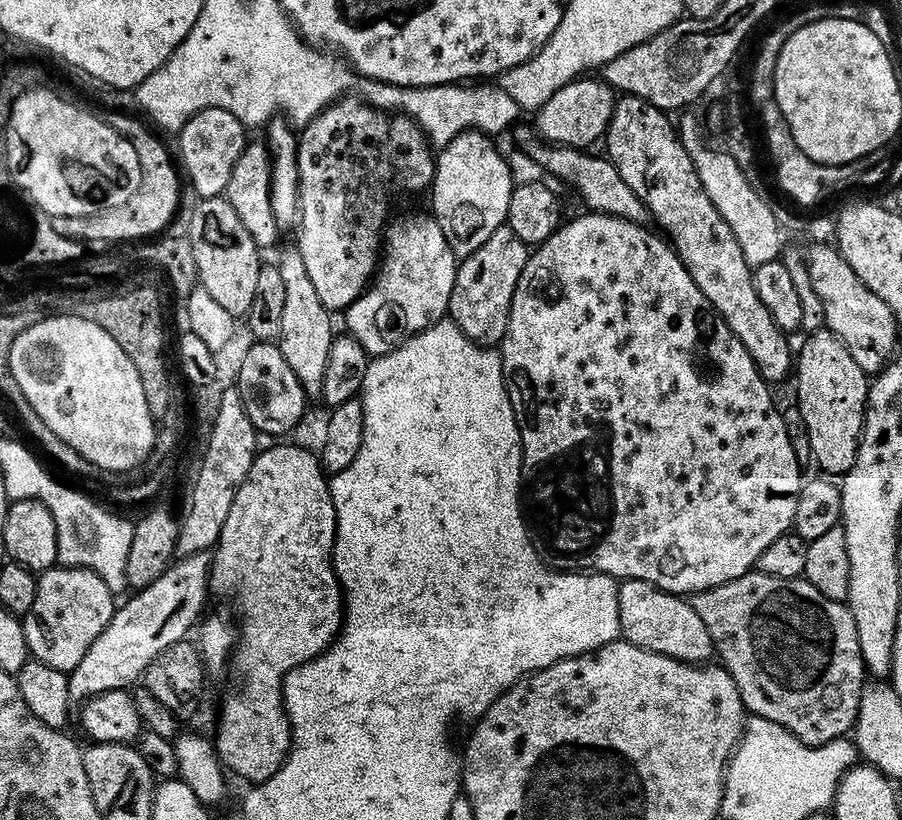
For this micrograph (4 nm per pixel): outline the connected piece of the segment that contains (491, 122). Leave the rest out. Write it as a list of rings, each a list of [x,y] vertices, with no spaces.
[[[375,80],[372,86],[378,88],[378,92],[358,92],[359,99],[381,112],[409,116],[424,131],[429,145],[436,150],[450,146],[450,142],[454,142],[454,138],[464,132],[483,132],[489,138],[497,138],[496,136],[502,135],[508,127],[511,129],[517,123],[515,120],[522,116],[518,102],[514,102],[514,98],[506,94],[506,90],[492,82],[484,82],[479,86],[465,86],[457,82],[436,84],[433,88],[403,88],[397,84]]]

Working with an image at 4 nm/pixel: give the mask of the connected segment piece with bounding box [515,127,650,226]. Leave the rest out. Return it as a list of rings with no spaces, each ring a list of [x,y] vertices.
[[[519,128],[515,129],[515,132],[517,131],[515,147],[530,158],[534,158],[534,162],[538,162],[538,166],[542,166],[549,177],[557,176],[562,183],[577,188],[581,198],[592,207],[589,209],[593,213],[616,216],[619,220],[629,220],[631,224],[641,226],[649,223],[648,207],[636,197],[630,186],[626,186],[626,182],[622,182],[622,174],[618,174],[611,160],[607,158],[599,160],[596,156],[588,156],[592,154],[584,150],[553,146],[541,139],[533,129],[532,133],[528,128]]]

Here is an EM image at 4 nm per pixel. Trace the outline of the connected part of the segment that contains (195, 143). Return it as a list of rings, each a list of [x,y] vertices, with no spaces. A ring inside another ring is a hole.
[[[207,108],[206,110],[202,110],[178,134],[178,140],[180,140],[180,156],[182,159],[184,159],[185,169],[183,168],[183,171],[186,173],[186,176],[186,171],[188,171],[188,176],[190,179],[192,179],[192,188],[197,192],[197,197],[199,197],[200,200],[214,200],[223,197],[225,193],[227,193],[228,187],[230,186],[230,178],[234,174],[234,166],[238,166],[238,162],[242,158],[242,154],[244,153],[246,147],[246,139],[244,140],[244,135],[246,135],[244,124],[242,122],[238,122],[238,118],[234,118],[234,114],[230,114],[226,110],[218,110],[217,108]]]

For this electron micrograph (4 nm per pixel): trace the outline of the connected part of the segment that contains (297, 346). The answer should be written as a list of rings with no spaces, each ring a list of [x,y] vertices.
[[[292,254],[285,264],[279,265],[286,298],[286,311],[282,313],[282,326],[278,337],[280,353],[286,358],[290,370],[304,387],[304,395],[309,401],[319,401],[324,394],[324,379],[328,369],[328,360],[332,357],[332,320],[333,313],[322,306],[322,298],[318,298],[318,290],[314,290],[314,282],[310,282],[310,274],[306,274],[304,259]]]

